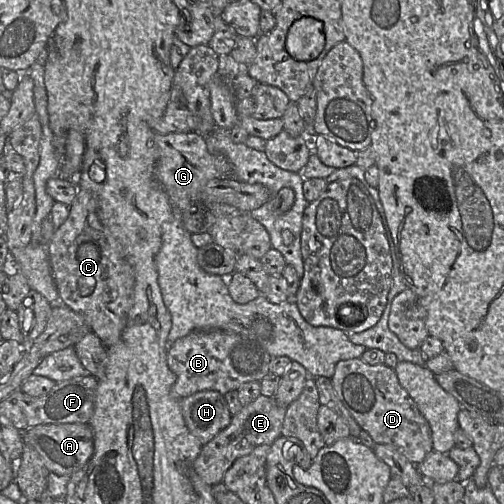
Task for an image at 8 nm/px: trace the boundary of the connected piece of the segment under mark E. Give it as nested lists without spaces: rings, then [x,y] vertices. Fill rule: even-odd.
[[[261,394],[254,401],[243,406],[239,413],[232,416],[227,427],[202,446],[198,457],[194,461],[196,473],[210,486],[222,483],[226,471],[237,458],[248,455],[257,446],[272,445],[281,436],[286,409],[279,406],[274,397]]]

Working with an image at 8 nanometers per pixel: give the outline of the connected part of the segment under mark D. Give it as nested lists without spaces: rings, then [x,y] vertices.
[[[361,358],[341,360],[331,382],[340,401],[376,444],[391,446],[413,464],[422,462],[433,450],[430,425],[400,385],[394,369],[384,363],[369,365]]]

